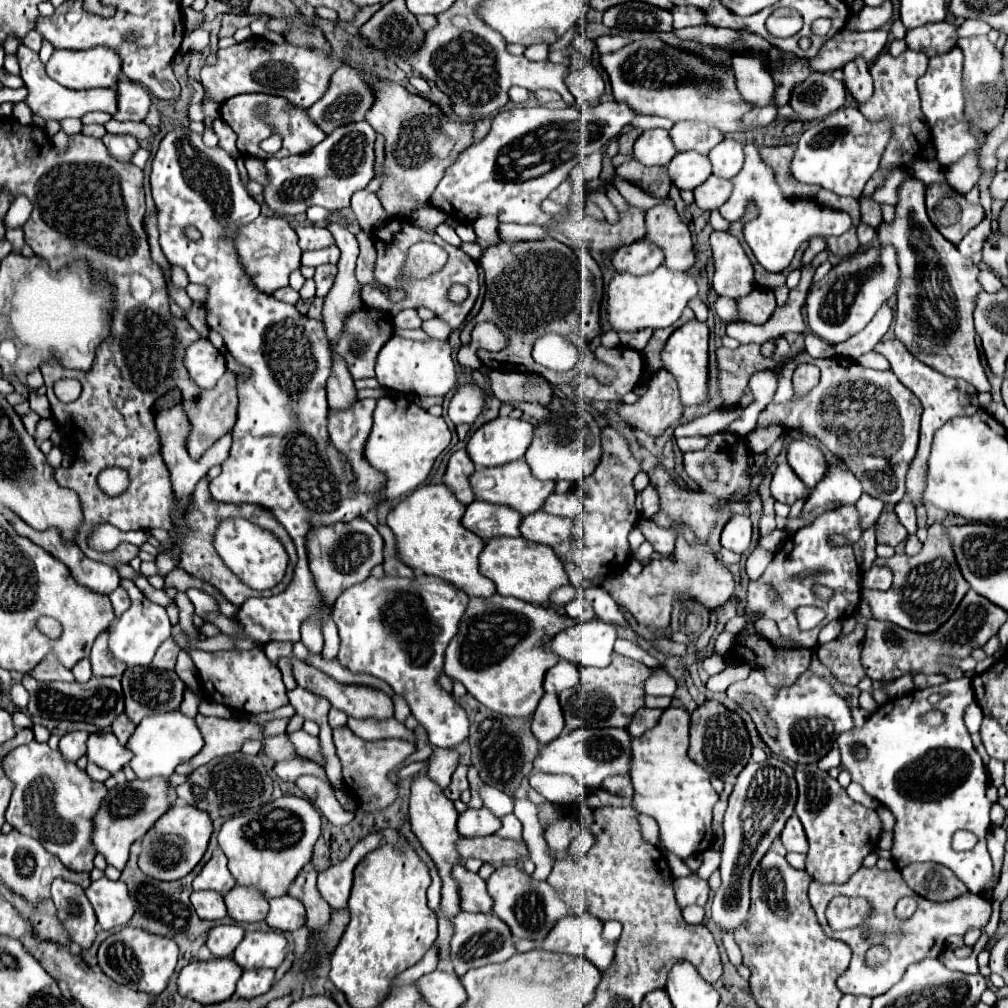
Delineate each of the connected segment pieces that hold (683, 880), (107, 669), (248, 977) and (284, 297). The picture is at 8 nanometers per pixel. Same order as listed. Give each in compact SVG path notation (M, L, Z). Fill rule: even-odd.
M687 875L687 877L675 877L673 879L675 897L679 907L687 905L705 905L709 899L709 883L701 879L699 875Z
M105 629L105 633L99 633L97 641L93 643L91 649L91 671L95 677L121 677L123 671L127 669L127 665L123 661L117 661L107 647L109 641L109 629Z
M255 969L255 971L243 971L235 995L241 999L253 999L257 995L263 995L273 985L273 969Z
M289 285L287 287L281 287L281 289L277 289L277 293L273 293L277 299L281 299L281 301L287 301L287 303L291 303L291 305L295 305L297 301L299 301L299 293L295 291L295 289L291 289Z

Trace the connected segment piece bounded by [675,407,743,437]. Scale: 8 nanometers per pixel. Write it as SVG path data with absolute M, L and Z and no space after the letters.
M733 407L733 409L721 409L721 411L711 411L707 415L701 415L689 423L677 425L675 427L675 437L689 437L689 435L703 435L703 433L717 433L723 427L727 427L731 421L735 421L741 415L743 407Z

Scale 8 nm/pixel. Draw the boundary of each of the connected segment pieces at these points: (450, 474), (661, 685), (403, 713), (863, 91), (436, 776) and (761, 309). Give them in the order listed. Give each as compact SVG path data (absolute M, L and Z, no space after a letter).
M459 449L459 451L455 451L451 455L447 471L445 471L445 477L443 477L443 483L453 491L453 495L463 505L469 505L475 499L475 495L471 491L471 485L469 485L469 475L473 471L475 471L475 465L469 459L465 449Z
M651 669L651 675L645 679L645 691L649 695L669 695L675 693L675 679L667 673L667 669Z
M395 695L393 697L393 703L395 703L395 719L399 721L399 723L403 723L407 717L409 717L409 705L405 703L405 699L401 697L401 695Z
M855 57L843 67L843 71L845 71L845 85L853 95L853 99L857 101L857 105L865 103L869 95L873 95L873 79L869 75L867 61L863 57Z
M433 747L433 775L429 775L443 789L449 785L453 771L459 765L459 753L455 749Z
M753 289L747 297L737 299L737 323L753 323L753 325L763 325L773 309L777 307L775 295L765 289Z

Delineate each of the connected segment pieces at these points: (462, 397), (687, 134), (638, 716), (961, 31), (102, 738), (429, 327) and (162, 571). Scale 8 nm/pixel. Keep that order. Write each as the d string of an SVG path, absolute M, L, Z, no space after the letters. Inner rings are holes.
M475 383L459 385L455 395L449 401L449 419L455 425L461 423L471 425L483 411L483 405L485 405L485 393L479 385Z
M691 121L675 123L669 135L677 151L697 151L701 155L707 155L717 143L723 141L723 133L719 129L713 129L707 123Z
M639 709L637 713L633 713L633 721L627 725L627 733L631 737L643 735L647 729L651 729L657 721L659 721L661 709Z
M969 19L969 21L963 21L963 23L957 27L957 35L959 35L959 37L985 35L989 29L991 29L991 27L989 27L989 25L985 25L983 21L973 21L973 19ZM979 25L981 25L981 27L979 27Z
M99 731L99 733L91 733L87 739L87 759L103 769L107 769L109 773L117 773L119 769L123 769L123 765L129 763L129 759L133 757L119 741L113 733L109 731Z
M434 317L430 320L424 321L421 328L429 337L435 338L438 340L448 340L451 334L451 328L438 317Z
M159 555L157 557L157 561L155 561L155 565L157 565L157 571L159 571L159 575L167 575L169 571L173 571L175 569L175 563L173 563L173 559L171 559L171 555Z

